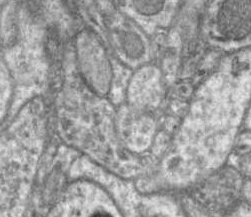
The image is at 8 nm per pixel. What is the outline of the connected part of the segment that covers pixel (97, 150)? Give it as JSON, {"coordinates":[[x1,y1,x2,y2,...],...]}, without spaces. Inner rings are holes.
{"coordinates":[[74,41,64,44,63,85,54,94,55,136,58,141,78,149,109,172,127,180,152,176,158,170,158,161,151,153,134,154,120,142,115,129,116,107,106,96,95,93,85,82,79,70]]}

